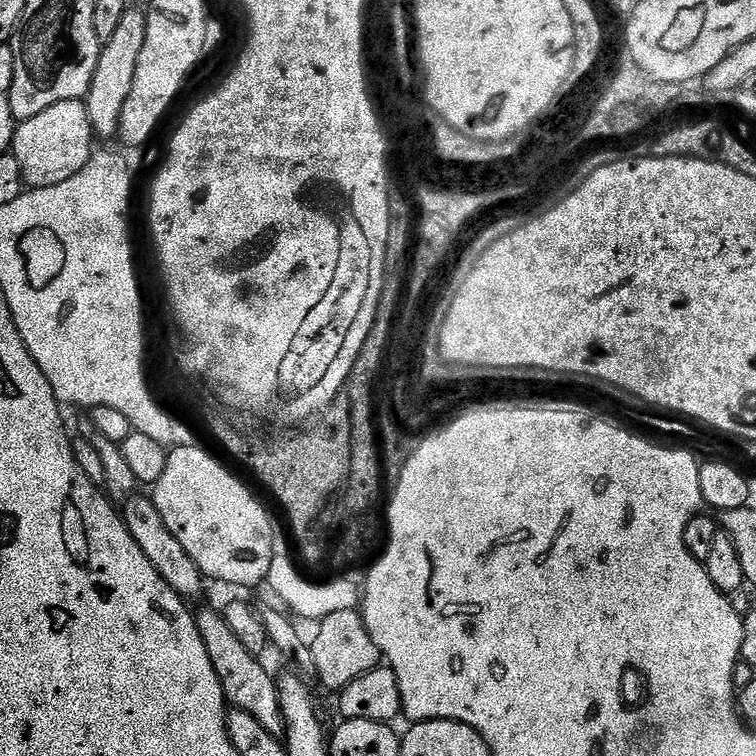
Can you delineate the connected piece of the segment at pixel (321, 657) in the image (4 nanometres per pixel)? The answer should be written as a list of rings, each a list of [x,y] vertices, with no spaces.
[[[338,610],[338,614],[330,614],[319,621],[316,637],[310,640],[312,650],[311,671],[329,688],[333,694],[339,693],[356,678],[362,678],[370,670],[381,667],[382,654],[378,646],[374,646],[374,638],[364,625],[363,615],[356,610]]]

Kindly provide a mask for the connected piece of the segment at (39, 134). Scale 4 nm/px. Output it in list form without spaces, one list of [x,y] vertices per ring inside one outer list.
[[[84,100],[58,102],[48,112],[34,114],[34,118],[17,123],[16,134],[12,137],[11,155],[15,156],[29,189],[54,186],[66,182],[92,157],[94,133],[88,117],[88,105]]]

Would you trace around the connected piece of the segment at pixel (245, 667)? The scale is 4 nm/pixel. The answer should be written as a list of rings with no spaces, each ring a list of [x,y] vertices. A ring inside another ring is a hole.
[[[204,608],[195,613],[196,625],[202,634],[202,642],[206,642],[206,654],[210,654],[210,662],[214,662],[214,670],[222,682],[224,699],[237,712],[250,714],[250,718],[262,722],[262,726],[277,738],[284,735],[284,719],[280,709],[280,689],[277,681],[259,663],[257,656],[250,654],[242,642],[238,642],[234,630],[226,626],[223,615],[212,608]]]

